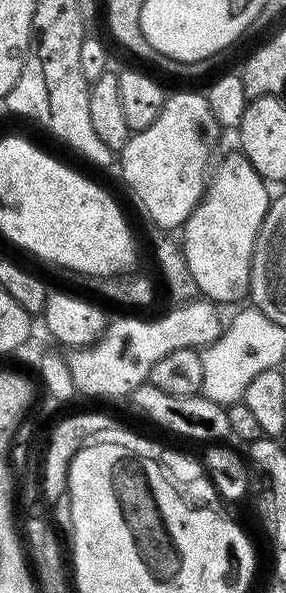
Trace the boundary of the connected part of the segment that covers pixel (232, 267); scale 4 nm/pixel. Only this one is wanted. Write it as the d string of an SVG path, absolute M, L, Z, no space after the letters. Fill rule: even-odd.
M233 152L218 166L211 175L208 189L204 191L204 199L182 227L182 249L190 276L194 276L197 291L213 304L236 302L248 294L250 260L258 228L262 228L270 201L269 183L260 177L243 154Z

